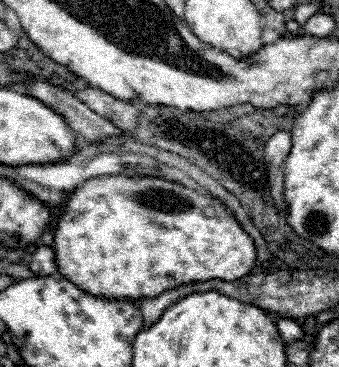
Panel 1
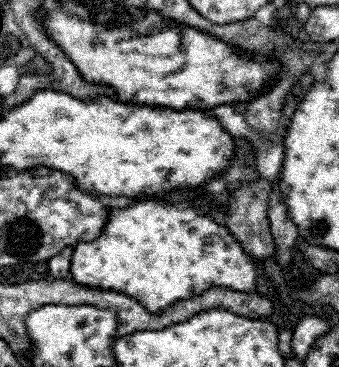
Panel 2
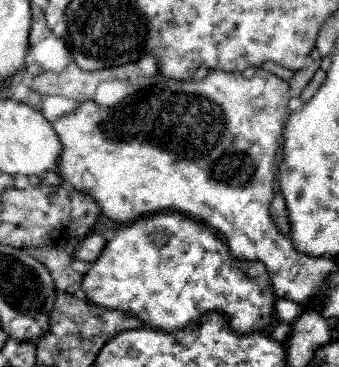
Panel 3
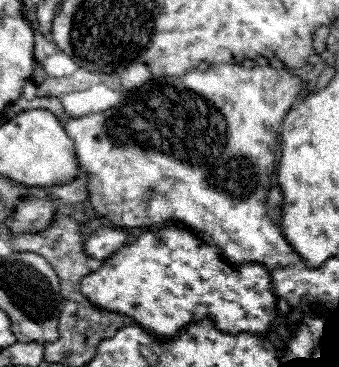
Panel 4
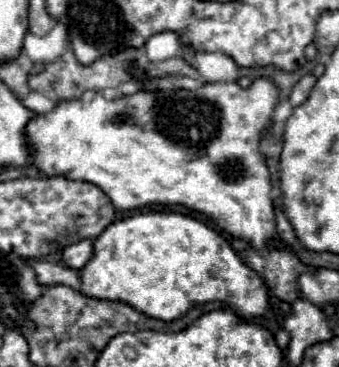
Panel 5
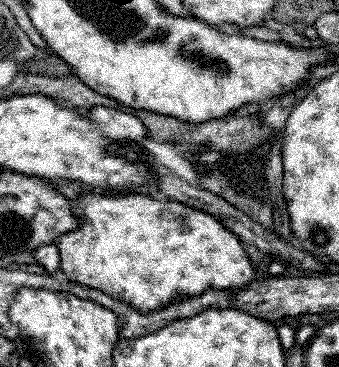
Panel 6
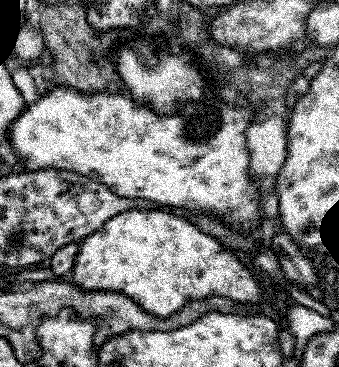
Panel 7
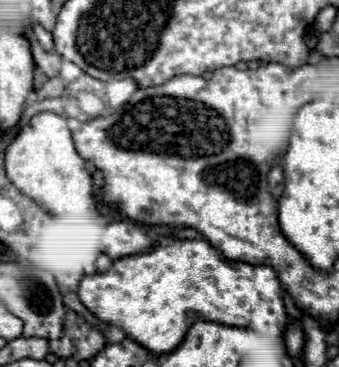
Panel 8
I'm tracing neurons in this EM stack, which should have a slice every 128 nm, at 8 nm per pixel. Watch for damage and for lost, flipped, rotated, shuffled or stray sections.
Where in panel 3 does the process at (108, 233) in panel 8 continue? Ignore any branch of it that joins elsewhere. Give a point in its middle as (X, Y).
(87, 250)

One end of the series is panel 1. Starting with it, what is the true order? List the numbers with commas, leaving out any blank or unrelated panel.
1, 6, 2, 7, 5, 3, 4, 8

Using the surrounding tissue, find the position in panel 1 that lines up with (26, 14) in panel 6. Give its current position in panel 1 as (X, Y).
(14, 13)

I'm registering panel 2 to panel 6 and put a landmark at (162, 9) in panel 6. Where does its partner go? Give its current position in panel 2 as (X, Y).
(171, 10)

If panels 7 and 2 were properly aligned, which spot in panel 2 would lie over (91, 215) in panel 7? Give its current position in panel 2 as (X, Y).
(92, 220)

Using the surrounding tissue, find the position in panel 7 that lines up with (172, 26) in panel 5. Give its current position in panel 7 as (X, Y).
(168, 22)

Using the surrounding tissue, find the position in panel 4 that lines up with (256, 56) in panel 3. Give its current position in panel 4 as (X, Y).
(257, 53)

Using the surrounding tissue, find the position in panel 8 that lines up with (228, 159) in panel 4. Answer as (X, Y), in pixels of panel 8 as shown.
(227, 153)

